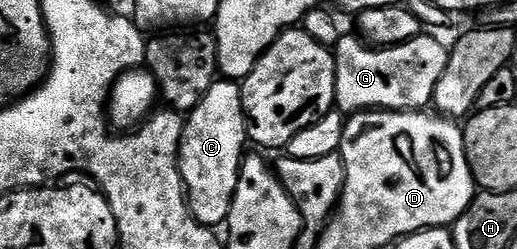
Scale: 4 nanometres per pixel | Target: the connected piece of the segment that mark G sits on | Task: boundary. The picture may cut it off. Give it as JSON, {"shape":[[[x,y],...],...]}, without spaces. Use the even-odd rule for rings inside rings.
{"shape":[[[420,36],[403,42],[400,46],[368,48],[358,37],[340,37],[333,47],[335,55],[335,101],[344,115],[358,114],[364,110],[423,110],[432,105],[437,80],[447,67],[448,47],[435,38]]]}

